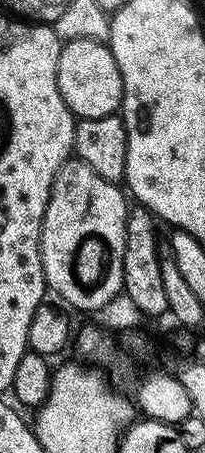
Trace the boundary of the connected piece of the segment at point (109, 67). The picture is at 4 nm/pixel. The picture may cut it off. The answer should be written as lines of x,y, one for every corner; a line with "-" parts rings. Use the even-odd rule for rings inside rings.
73,40
62,43
57,60
57,88
61,92
61,100
71,109
76,119
100,118
116,113
123,104
123,81
117,68
117,60
113,60
113,52
106,42
97,40

